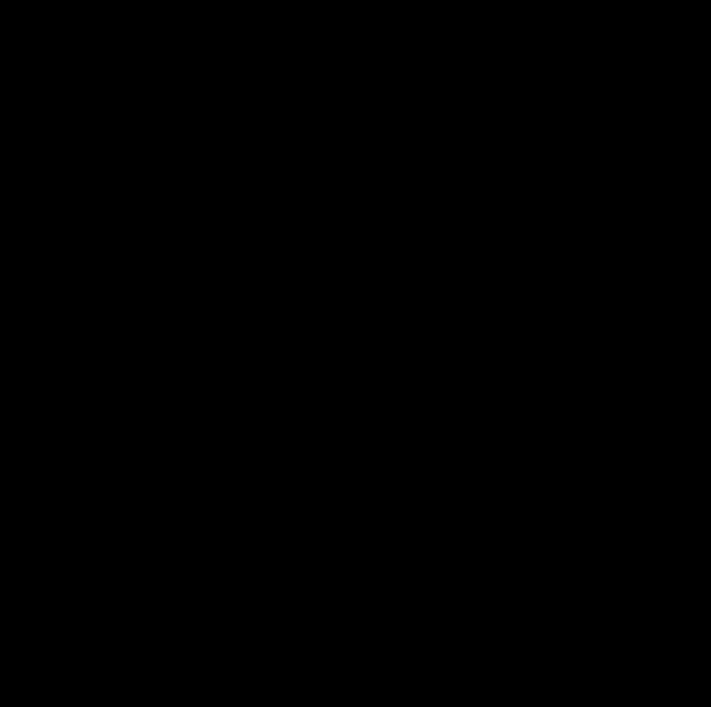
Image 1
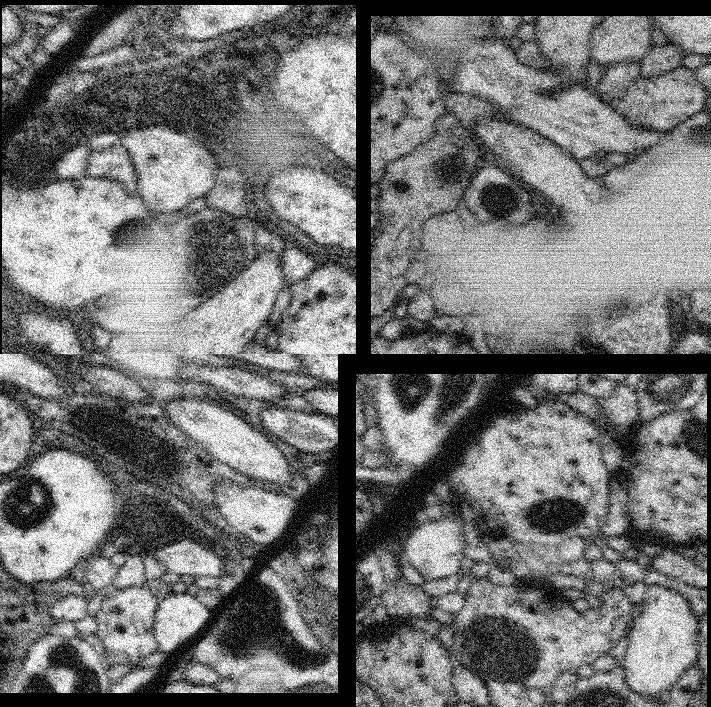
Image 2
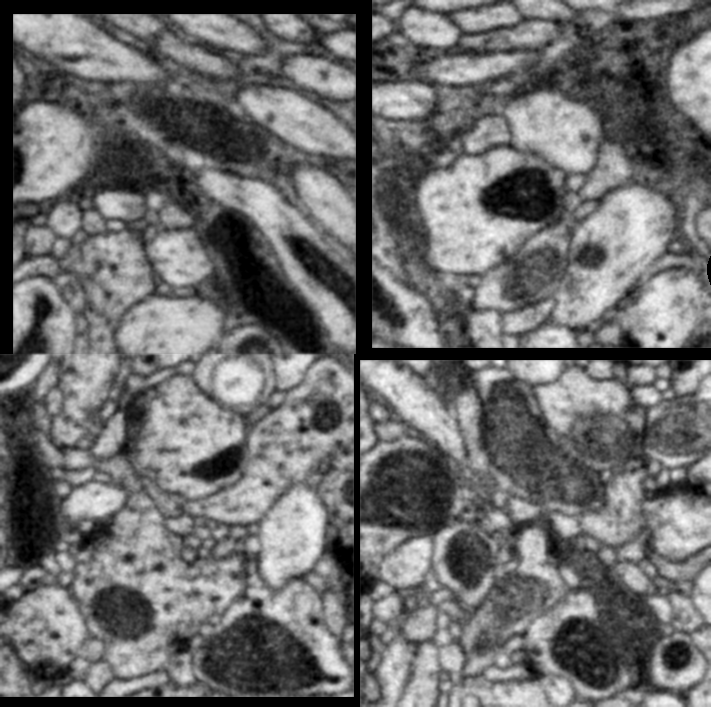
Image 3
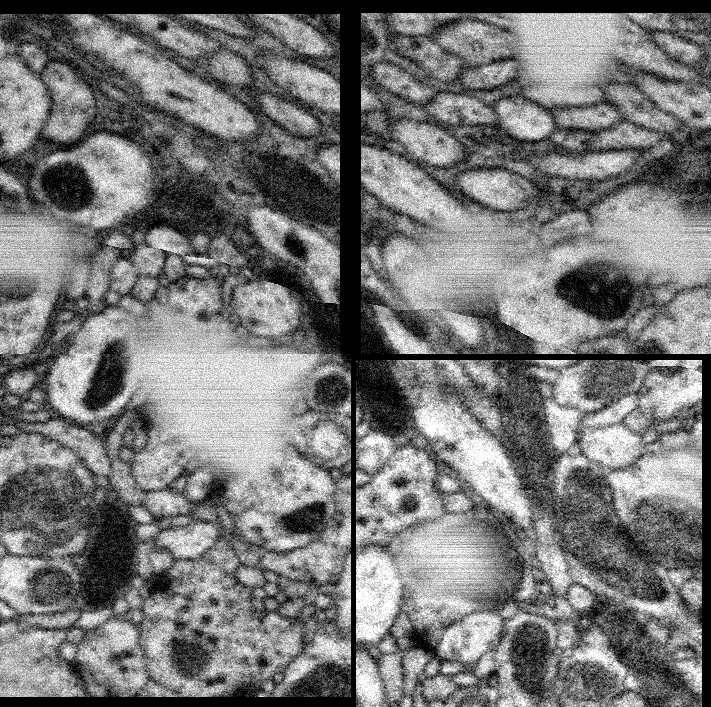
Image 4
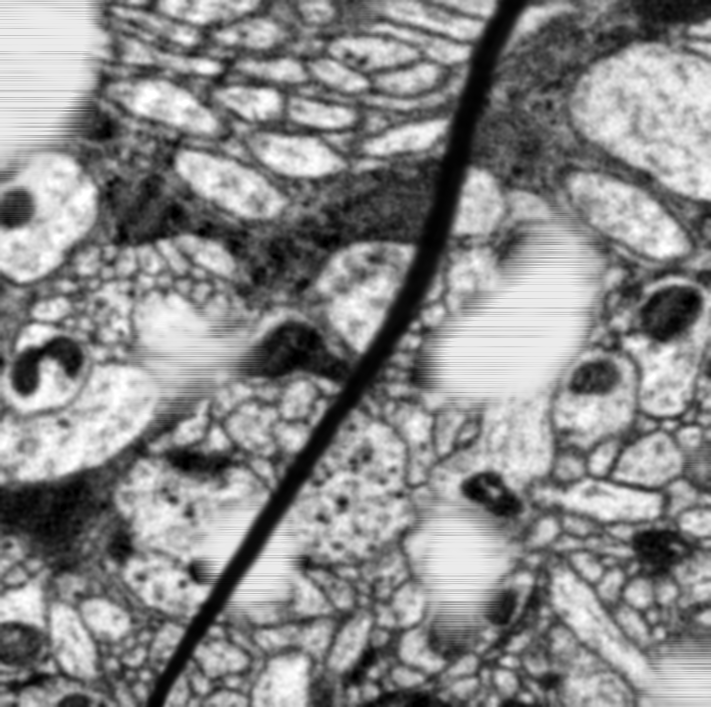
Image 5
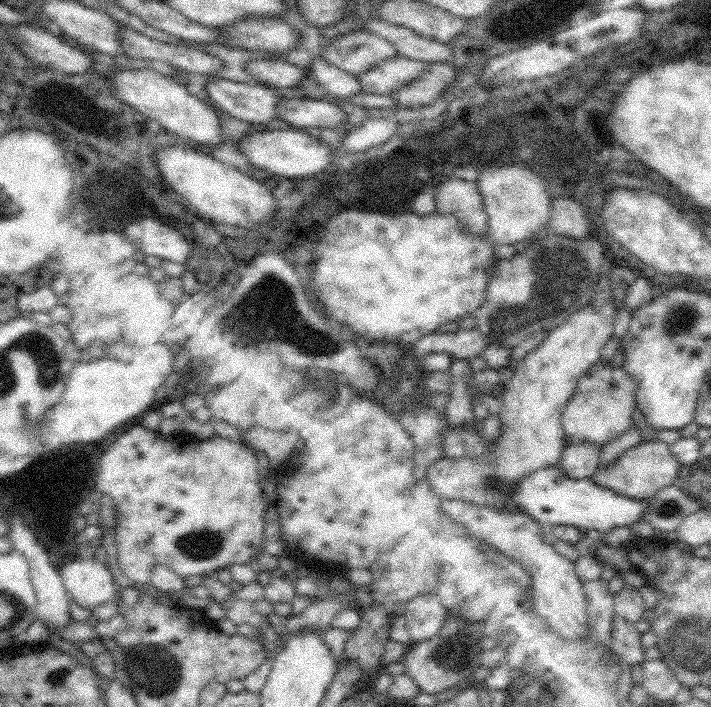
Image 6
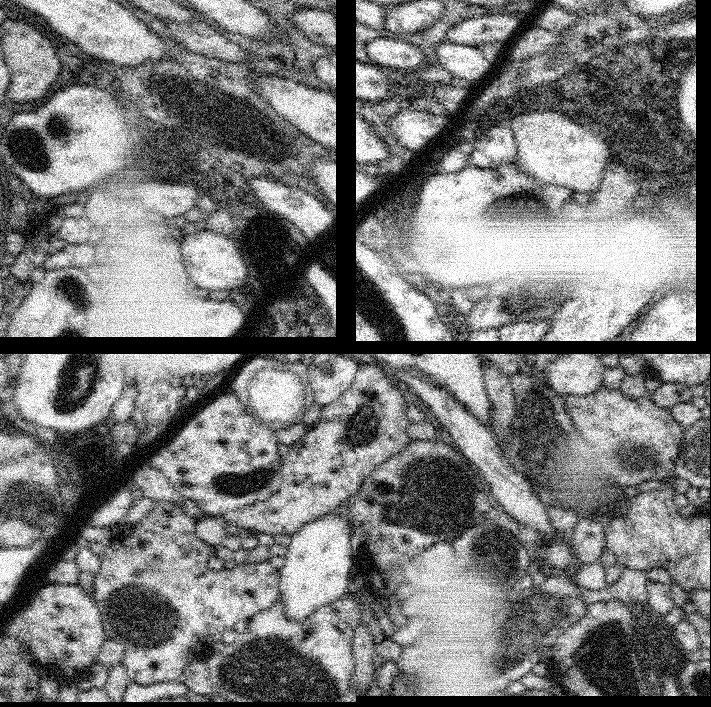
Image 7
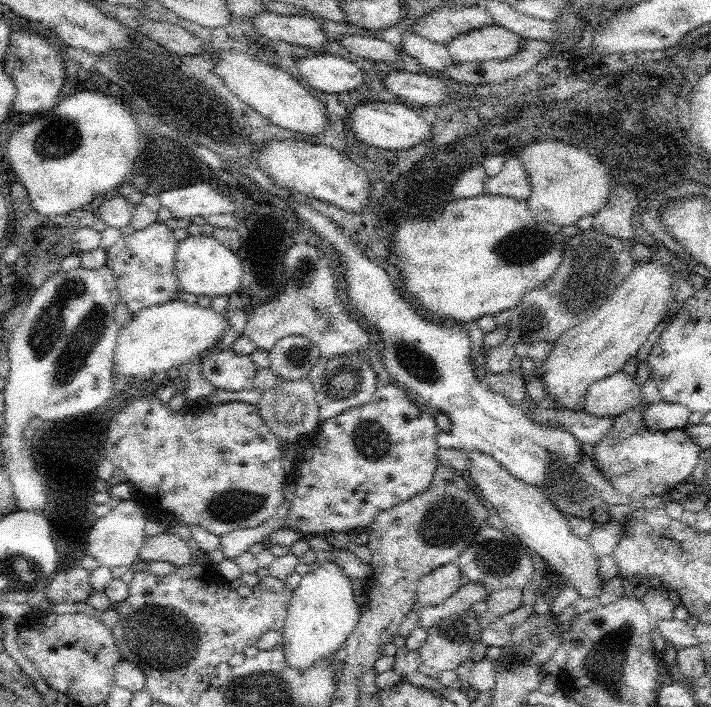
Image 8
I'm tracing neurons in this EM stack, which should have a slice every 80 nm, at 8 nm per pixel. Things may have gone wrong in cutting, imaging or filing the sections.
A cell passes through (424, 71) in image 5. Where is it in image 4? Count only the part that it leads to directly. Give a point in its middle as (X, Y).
(594, 119)

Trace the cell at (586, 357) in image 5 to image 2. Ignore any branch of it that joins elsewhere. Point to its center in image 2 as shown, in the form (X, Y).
(626, 37)

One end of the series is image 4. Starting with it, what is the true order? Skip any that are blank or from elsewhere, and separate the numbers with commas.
4, 3, 7, 8, 2, 6, 5

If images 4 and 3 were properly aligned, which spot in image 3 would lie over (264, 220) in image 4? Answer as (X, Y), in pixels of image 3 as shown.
(207, 174)

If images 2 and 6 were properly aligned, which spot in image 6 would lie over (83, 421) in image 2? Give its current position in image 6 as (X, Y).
(52, 100)

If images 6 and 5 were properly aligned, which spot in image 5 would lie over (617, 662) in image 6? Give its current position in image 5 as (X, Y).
(636, 658)

